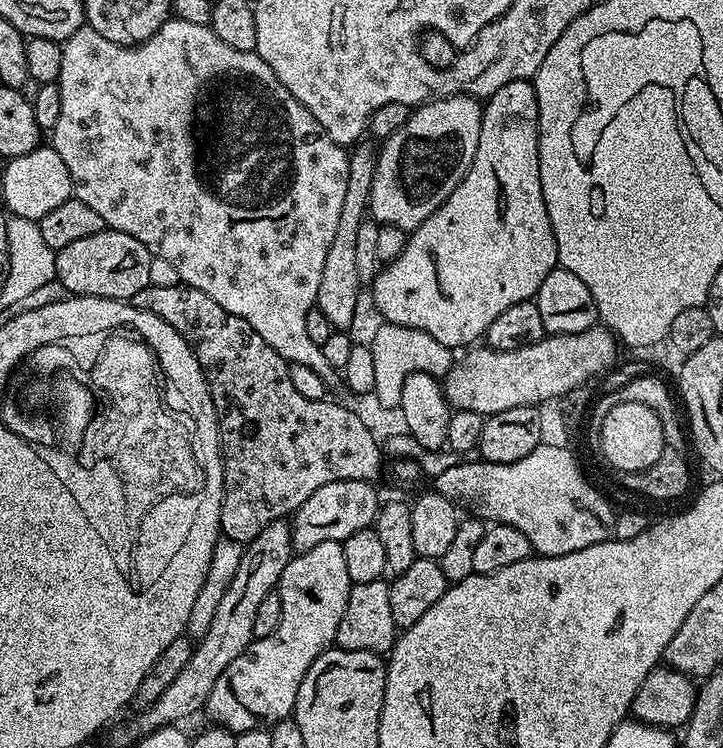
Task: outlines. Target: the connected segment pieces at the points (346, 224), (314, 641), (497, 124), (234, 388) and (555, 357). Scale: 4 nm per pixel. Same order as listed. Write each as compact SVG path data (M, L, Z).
M368 138L361 139L351 149L348 158L346 199L342 202L342 214L338 218L338 230L334 230L334 239L330 241L330 251L326 253L326 263L322 269L322 282L318 286L316 307L322 310L322 314L326 314L326 318L331 322L333 329L336 330L349 328L353 321L354 308L362 293L362 285L354 261L356 243L358 242L358 226L369 215L368 199L374 182L377 155L377 145Z
M322 542L314 546L314 550L306 550L293 555L289 564L282 571L278 591L282 598L282 622L278 622L278 630L261 640L253 640L245 651L230 662L210 691L206 713L213 725L228 728L232 732L245 732L255 728L271 729L280 720L289 719L296 711L298 686L302 686L302 678L306 678L306 670L314 666L326 649L333 647L338 630L338 622L342 622L342 610L346 610L346 598L352 589L350 574L346 574L346 562L342 555L342 543Z
M532 80L506 82L502 90L487 97L483 110L478 150L474 150L470 170L462 182L454 186L450 198L446 198L426 222L412 229L405 248L381 267L370 285L373 300L387 323L422 330L453 350L475 345L479 341L476 339L487 333L490 322L494 322L502 310L510 310L510 306L523 300L532 300L546 274L558 267L558 246L542 198L540 115L535 83Z
M153 282L146 290L138 290L138 294L134 294L131 304L135 308L154 313L158 318L162 318L162 322L174 326L174 330L178 330L178 334L182 334L182 338L198 358L200 369L204 371L204 377L208 379L208 389L216 407L216 420L220 423L220 454L224 462L224 486L222 489L224 497L220 500L221 529L219 530L223 535L230 537L234 542L247 545L275 520L283 520L295 514L302 506L302 502L306 502L306 498L310 498L310 494L314 494L314 490L318 490L330 482L338 482L339 480L376 482L380 476L382 448L378 443L378 438L376 442L375 434L368 429L367 422L358 413L351 412L350 409L343 408L340 404L335 404L331 398L323 400L302 398L302 394L298 394L294 382L290 382L288 361L281 358L278 350L274 350L274 346L270 346L270 342L266 342L266 338L262 338L262 334L258 334L258 330L254 330L254 326L250 326L250 322L238 318L238 314L230 314L230 310L222 310L222 306L218 306L218 302L214 302L214 298L210 298L210 294L202 294L202 290L191 288L189 284L183 282L175 283L159 284L159 282Z
M603 326L591 328L582 334L548 334L543 340L505 352L499 352L497 348L476 346L467 353L469 356L461 364L459 361L449 370L448 375L443 377L444 397L453 409L474 410L474 414L482 414L486 418L502 410L514 410L518 406L541 406L540 404L547 400L555 401L567 396L575 388L587 385L591 376L606 371L616 360L616 348L618 349L616 337Z

